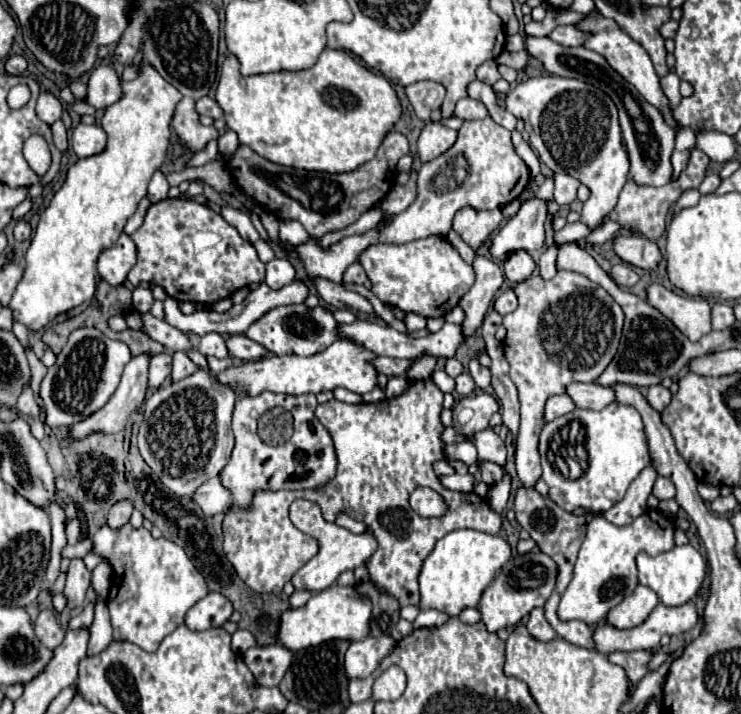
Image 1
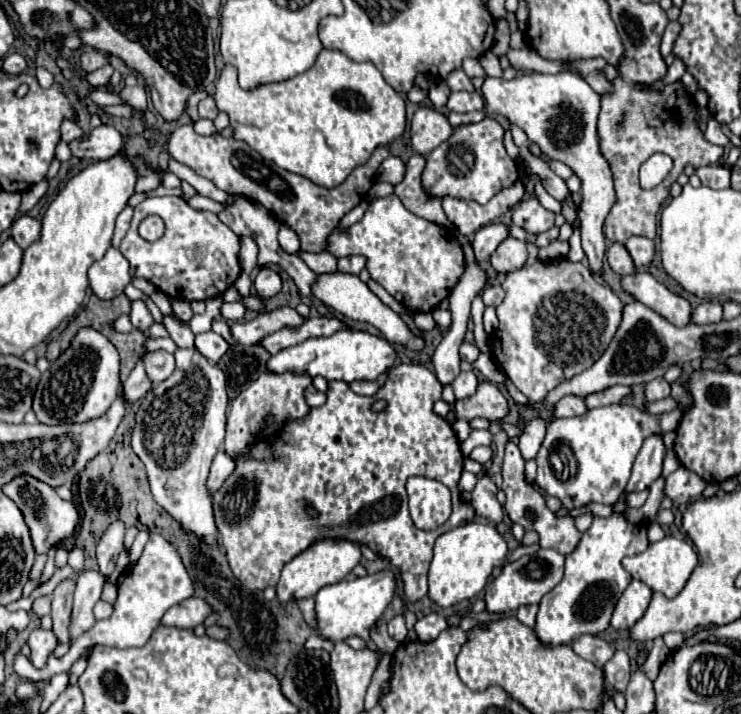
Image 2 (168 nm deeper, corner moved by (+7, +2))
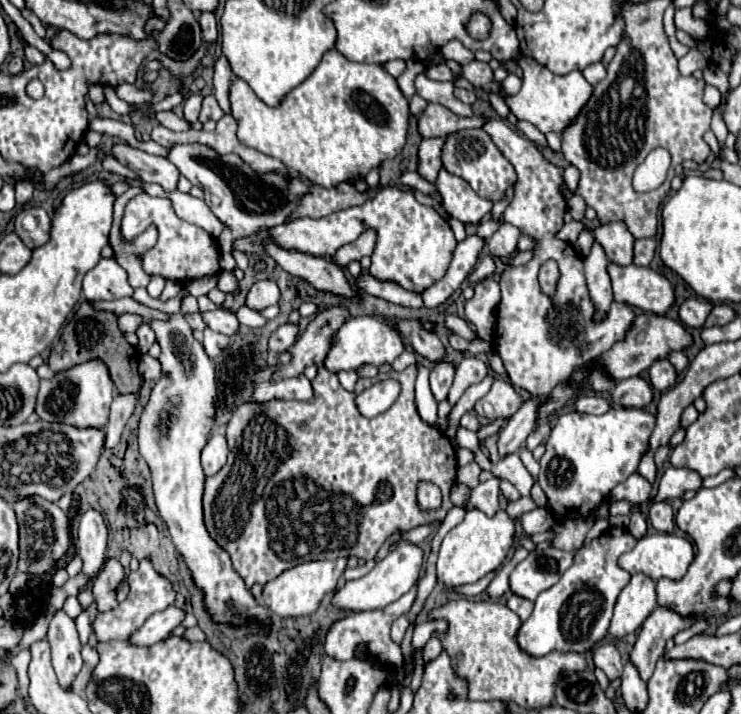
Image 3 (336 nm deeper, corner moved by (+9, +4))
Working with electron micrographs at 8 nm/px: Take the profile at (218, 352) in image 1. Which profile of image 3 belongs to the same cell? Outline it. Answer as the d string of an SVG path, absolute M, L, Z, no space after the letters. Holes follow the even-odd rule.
M210 328L204 330L204 350L206 350L206 354L210 358L220 356L222 350L228 346L228 342L230 342L228 336L222 336L222 334L218 334L218 332L210 330Z

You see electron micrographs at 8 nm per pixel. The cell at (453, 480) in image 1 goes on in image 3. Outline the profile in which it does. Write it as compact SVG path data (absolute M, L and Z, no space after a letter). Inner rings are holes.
M472 460L472 462L468 462L466 466L458 468L458 482L466 484L468 488L474 488L474 486L478 484L478 474L480 474L480 472L482 472L480 466Z

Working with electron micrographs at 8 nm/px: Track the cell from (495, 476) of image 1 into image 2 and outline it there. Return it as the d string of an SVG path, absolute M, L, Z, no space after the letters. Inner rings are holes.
M484 474L478 480L476 488L472 490L472 504L474 504L480 518L486 518L486 520L500 524L502 522L502 506L496 500L496 490L498 488L496 488L492 476Z

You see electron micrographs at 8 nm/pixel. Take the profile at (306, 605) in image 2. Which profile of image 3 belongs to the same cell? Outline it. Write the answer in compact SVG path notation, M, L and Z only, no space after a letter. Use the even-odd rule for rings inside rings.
M414 586L408 594L400 596L396 602L392 602L384 608L370 610L370 612L356 612L350 618L344 618L344 620L338 620L336 624L332 624L328 630L328 636L326 636L326 656L334 658L334 660L350 660L354 654L354 646L358 642L366 642L370 648L370 654L380 656L388 666L400 668L404 664L404 656L402 656L400 646L390 640L390 626L396 618L408 614L408 610L412 608L412 604L416 600L416 594L418 594L418 586Z

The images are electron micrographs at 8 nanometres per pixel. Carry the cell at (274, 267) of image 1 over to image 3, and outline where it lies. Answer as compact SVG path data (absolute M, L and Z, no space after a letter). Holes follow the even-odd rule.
M260 280L260 282L256 282L248 290L246 306L250 310L260 312L260 310L264 310L264 308L268 308L272 304L278 304L278 300L280 300L280 290L278 290L276 282L272 282L272 280Z

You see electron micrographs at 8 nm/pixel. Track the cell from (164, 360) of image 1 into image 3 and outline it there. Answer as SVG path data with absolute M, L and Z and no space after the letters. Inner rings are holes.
M118 394L112 402L110 408L110 420L106 424L106 440L104 440L104 450L110 450L118 446L122 430L128 422L128 418L134 412L134 406L138 404L138 394Z

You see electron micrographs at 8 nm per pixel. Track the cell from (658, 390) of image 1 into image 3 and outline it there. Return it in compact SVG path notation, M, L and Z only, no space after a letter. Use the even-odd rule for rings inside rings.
M656 360L650 366L650 382L658 392L670 390L678 382L676 368L668 360Z

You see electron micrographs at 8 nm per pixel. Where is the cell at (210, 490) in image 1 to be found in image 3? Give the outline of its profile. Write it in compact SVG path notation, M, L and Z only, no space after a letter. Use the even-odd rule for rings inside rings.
M212 434L202 450L202 468L206 476L214 476L224 464L228 456L228 444L222 434Z

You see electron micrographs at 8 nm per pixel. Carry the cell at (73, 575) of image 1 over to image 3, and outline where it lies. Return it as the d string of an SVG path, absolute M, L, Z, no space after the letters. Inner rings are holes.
M58 610L50 622L48 642L52 646L52 666L58 676L58 684L64 690L72 690L74 676L78 676L82 668L80 656L80 640L76 632L76 624L64 610Z

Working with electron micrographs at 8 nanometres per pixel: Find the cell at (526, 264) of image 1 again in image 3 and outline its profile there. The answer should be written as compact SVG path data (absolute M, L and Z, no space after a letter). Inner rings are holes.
M502 222L500 228L486 240L486 246L492 256L510 258L516 254L516 244L520 238L520 230L508 222Z

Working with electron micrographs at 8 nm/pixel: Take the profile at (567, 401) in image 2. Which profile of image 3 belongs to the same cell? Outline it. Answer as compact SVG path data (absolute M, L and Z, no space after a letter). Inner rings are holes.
M584 394L576 398L574 406L578 412L588 412L588 414L606 414L610 410L610 402L596 394Z

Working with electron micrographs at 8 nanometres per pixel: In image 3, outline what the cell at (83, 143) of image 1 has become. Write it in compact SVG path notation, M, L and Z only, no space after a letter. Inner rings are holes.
M118 144L112 148L116 154L116 160L122 162L124 166L132 168L134 172L138 172L142 176L142 180L146 182L156 182L160 184L164 190L176 190L178 186L178 178L180 172L178 168L174 168L172 162L168 162L162 156L152 156L146 154L142 150L136 150L128 144Z

